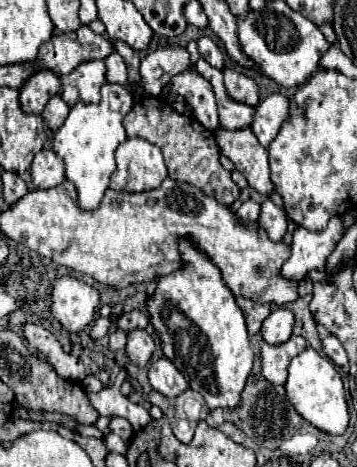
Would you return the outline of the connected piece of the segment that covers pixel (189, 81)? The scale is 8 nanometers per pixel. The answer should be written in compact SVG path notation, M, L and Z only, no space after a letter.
M191 68L171 78L171 92L187 100L187 104L195 110L195 118L207 130L217 130L219 118L217 118L215 94L211 90L211 82L207 82L197 70Z

